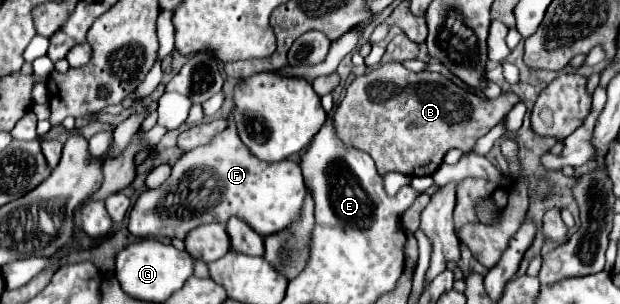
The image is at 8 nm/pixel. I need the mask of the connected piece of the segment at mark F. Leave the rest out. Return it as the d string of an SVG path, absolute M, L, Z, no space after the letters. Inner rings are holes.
M231 114L227 117L227 121L226 129L218 137L214 137L214 141L210 145L192 149L192 153L182 155L174 163L172 175L164 185L160 185L158 189L148 189L138 197L138 201L134 203L134 207L130 211L130 223L128 223L128 231L132 235L136 235L140 239L158 237L158 235L170 237L170 239L174 239L174 237L184 239L188 235L188 231L192 231L198 225L204 225L210 221L226 223L232 215L240 215L240 217L246 217L246 221L250 221L250 225L254 225L254 229L258 229L258 233L262 233L262 237L266 237L266 235L284 231L290 225L300 221L304 199L306 199L306 185L302 179L302 171L298 169L298 163L294 163L290 159L278 161L278 163L258 161L240 141L236 123Z

